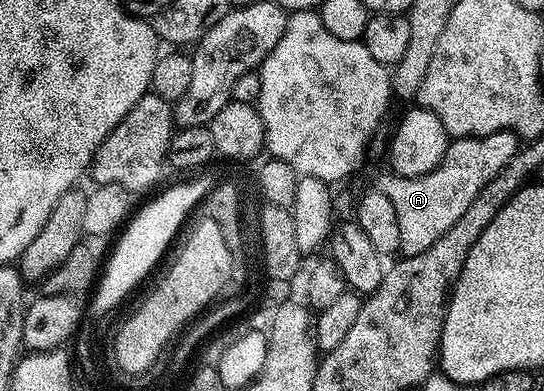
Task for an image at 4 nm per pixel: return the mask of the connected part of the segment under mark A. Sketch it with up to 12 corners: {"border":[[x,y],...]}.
{"border":[[510,131],[454,139],[432,173],[385,173],[403,256],[436,245],[512,161]]}

